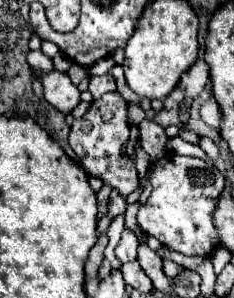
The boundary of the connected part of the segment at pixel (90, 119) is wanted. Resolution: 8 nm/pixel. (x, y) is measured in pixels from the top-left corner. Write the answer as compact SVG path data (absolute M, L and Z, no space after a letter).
M115 91L101 99L95 99L81 119L75 119L69 133L69 145L77 153L79 165L87 175L101 179L109 187L117 189L119 195L129 195L139 187L139 173L135 169L135 159L123 155L123 145L129 141L129 121L127 121L127 101Z

